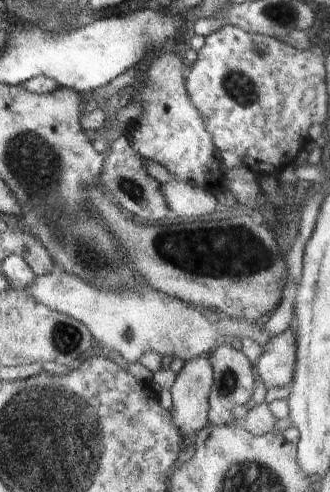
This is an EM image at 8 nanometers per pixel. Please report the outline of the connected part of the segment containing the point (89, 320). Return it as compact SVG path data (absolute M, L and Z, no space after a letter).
M56 265L49 274L37 276L31 286L25 288L37 302L47 308L67 314L87 326L96 347L109 354L124 365L139 362L139 358L149 350L159 356L172 356L181 360L211 354L219 339L225 332L231 332L226 316L214 323L207 319L204 311L192 303L183 302L153 287L137 286L135 290L111 292L97 288L75 274L69 274Z

